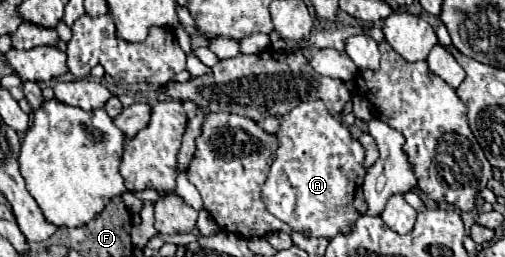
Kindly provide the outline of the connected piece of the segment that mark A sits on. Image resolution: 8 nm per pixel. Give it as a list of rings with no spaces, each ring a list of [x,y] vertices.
[[[302,101],[290,113],[280,117],[280,127],[276,131],[278,147],[274,153],[274,163],[270,167],[268,179],[262,185],[262,199],[266,201],[266,209],[290,225],[290,229],[298,233],[306,233],[308,237],[334,239],[338,233],[350,233],[354,229],[354,221],[366,215],[366,199],[362,193],[362,183],[366,177],[364,157],[366,149],[358,139],[352,137],[348,127],[326,109],[324,101]]]

